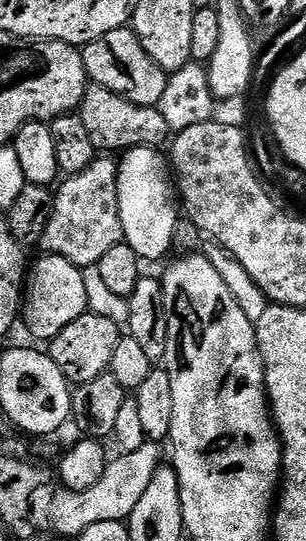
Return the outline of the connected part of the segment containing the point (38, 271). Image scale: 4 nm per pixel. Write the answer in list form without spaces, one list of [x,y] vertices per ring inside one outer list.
[[[41,255],[37,262],[32,262],[25,278],[23,297],[23,321],[29,324],[29,333],[37,341],[52,341],[67,323],[75,323],[88,310],[85,274],[75,263],[62,257]]]

